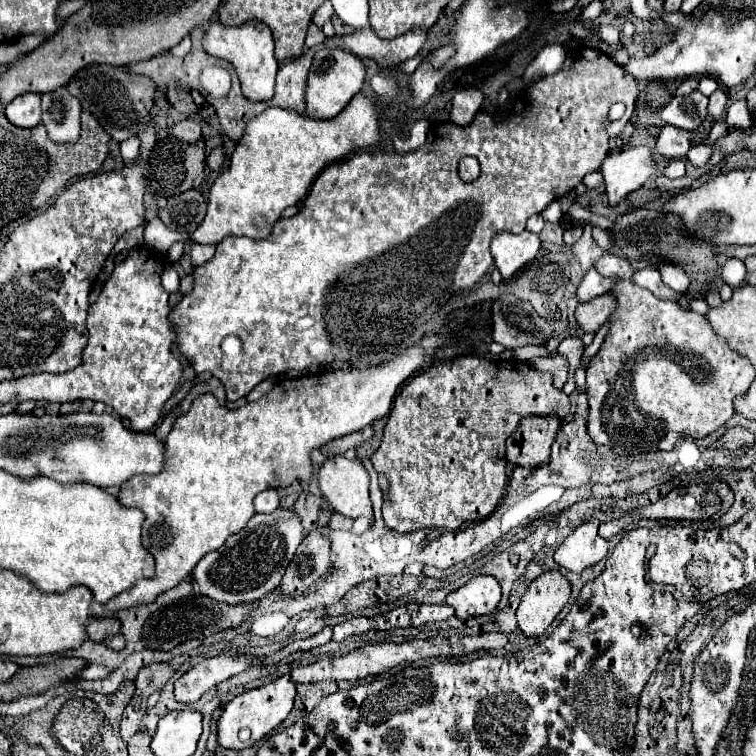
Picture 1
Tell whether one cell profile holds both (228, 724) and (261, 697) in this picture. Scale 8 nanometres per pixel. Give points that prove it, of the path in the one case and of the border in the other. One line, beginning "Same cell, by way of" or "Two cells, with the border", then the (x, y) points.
Same cell, by way of (242, 711)

